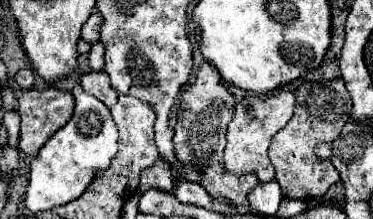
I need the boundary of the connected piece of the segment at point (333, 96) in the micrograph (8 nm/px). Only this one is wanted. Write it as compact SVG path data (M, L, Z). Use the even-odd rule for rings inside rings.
M341 78L321 80L321 82L303 82L297 90L297 108L293 118L283 130L275 134L269 146L269 160L275 166L275 180L279 182L283 196L291 200L311 200L321 198L329 186L340 180L339 172L329 160L315 156L315 146L323 142L333 142L345 122L351 118L353 102Z

